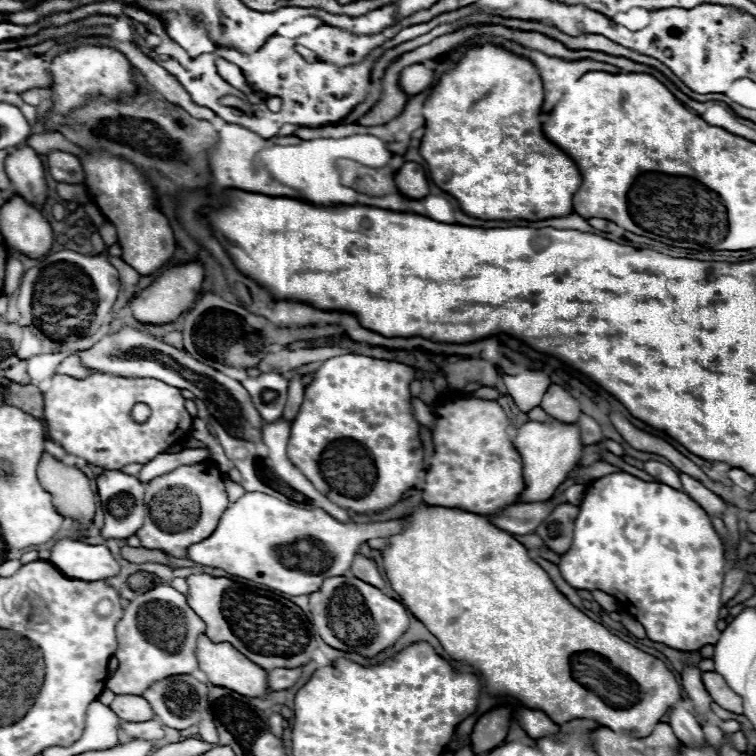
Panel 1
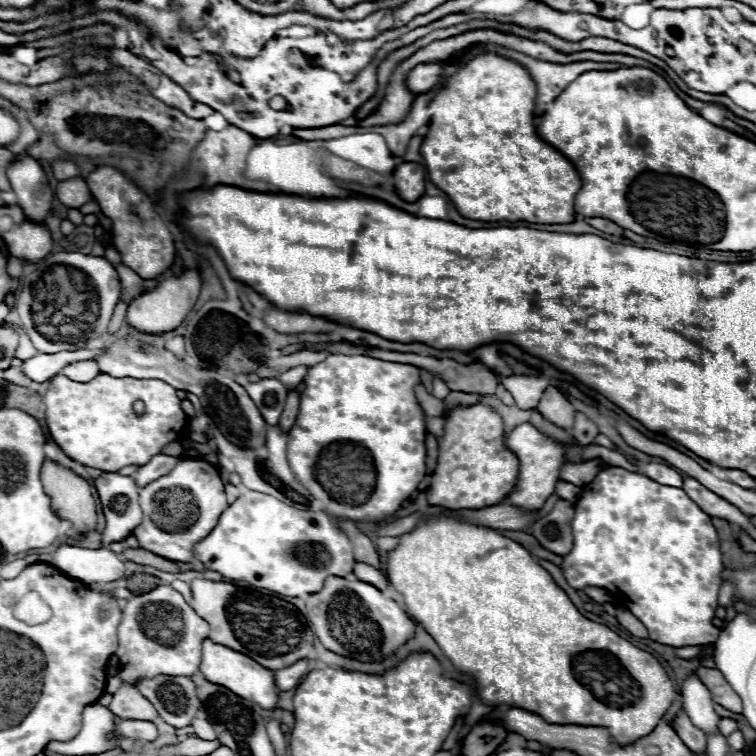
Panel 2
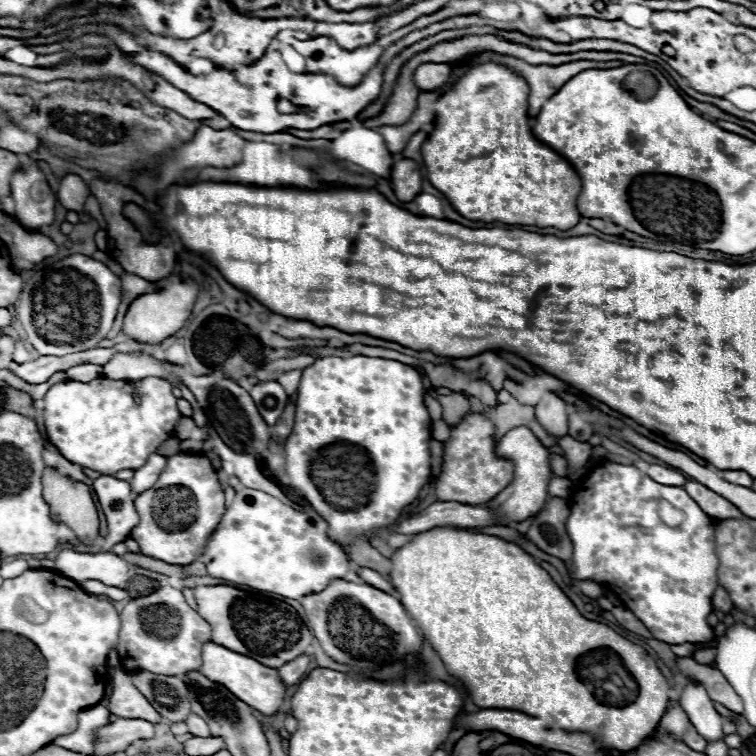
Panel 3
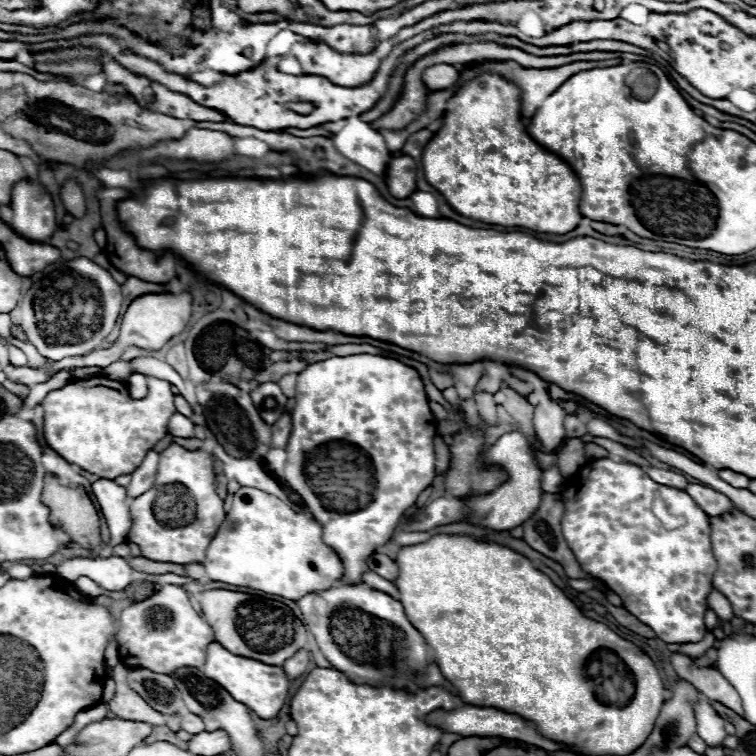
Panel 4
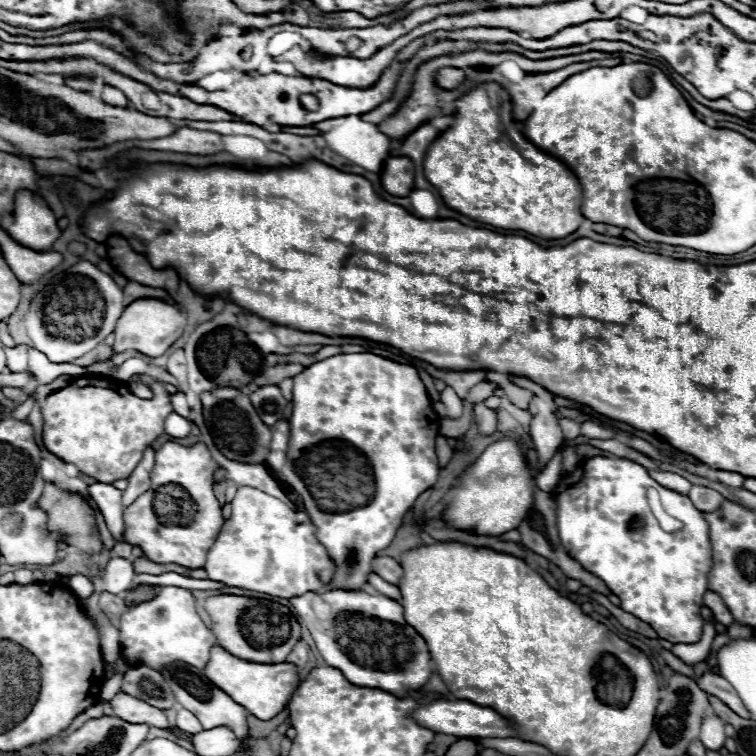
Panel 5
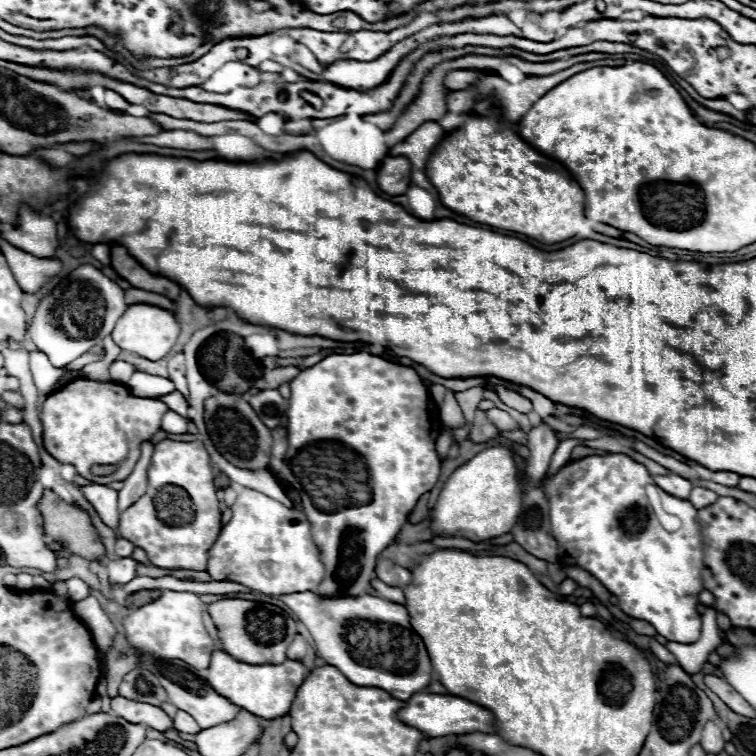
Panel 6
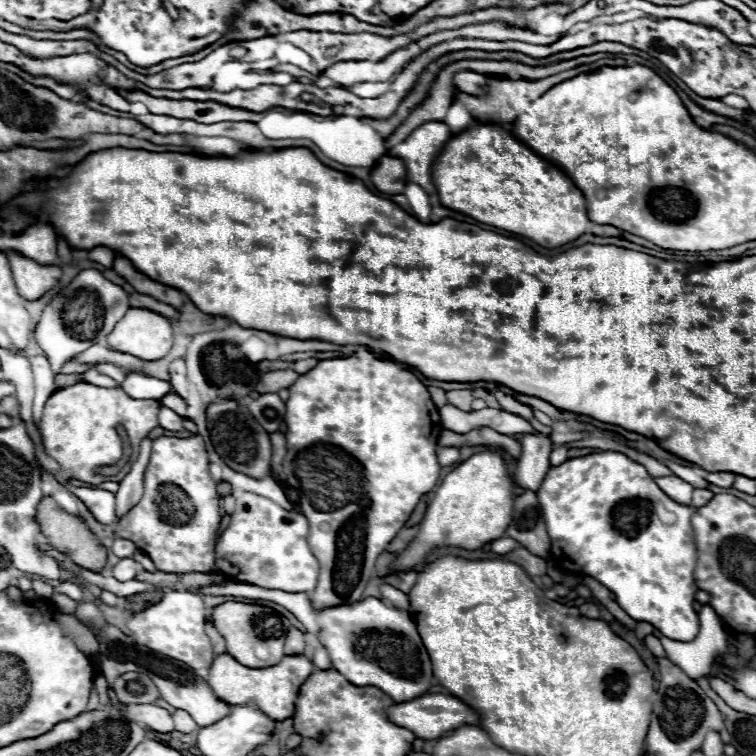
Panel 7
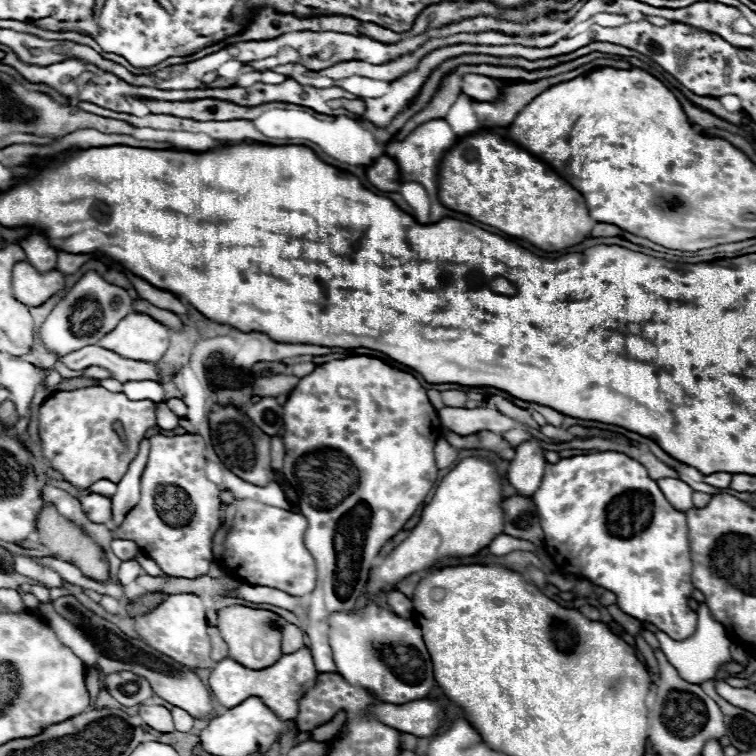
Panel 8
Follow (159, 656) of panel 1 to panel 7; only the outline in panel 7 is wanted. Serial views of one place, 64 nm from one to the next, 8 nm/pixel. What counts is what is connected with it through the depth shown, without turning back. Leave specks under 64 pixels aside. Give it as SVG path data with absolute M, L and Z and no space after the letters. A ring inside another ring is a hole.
M174 590L166 592L158 604L134 614L132 620L128 622L128 628L132 630L132 636L138 644L148 646L150 650L166 654L174 660L180 660L194 670L200 670L200 668L210 668L214 662L212 644L204 632L204 618L206 618L206 608L200 594Z

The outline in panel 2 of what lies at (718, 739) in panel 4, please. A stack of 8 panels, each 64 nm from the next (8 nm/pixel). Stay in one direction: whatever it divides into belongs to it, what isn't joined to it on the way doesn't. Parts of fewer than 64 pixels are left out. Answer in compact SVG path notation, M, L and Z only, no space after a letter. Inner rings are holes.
M688 676L682 686L682 710L688 714L694 726L704 734L716 734L720 716L714 712L714 702L708 694L708 688L696 678Z

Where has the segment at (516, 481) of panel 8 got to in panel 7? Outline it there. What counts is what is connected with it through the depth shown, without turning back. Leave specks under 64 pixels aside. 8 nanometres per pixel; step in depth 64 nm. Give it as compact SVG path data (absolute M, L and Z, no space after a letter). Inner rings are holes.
M526 434L520 442L522 442L522 454L516 462L512 480L520 488L536 492L550 468L548 456L554 444L550 442L550 438L542 434Z

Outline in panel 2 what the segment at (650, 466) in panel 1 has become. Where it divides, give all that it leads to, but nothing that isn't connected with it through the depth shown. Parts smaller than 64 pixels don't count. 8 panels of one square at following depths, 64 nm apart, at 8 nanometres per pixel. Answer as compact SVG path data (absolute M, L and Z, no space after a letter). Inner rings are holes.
M646 464L644 468L644 474L660 484L666 484L666 486L676 486L680 488L682 486L682 476L674 470L674 468L668 468L664 464Z

